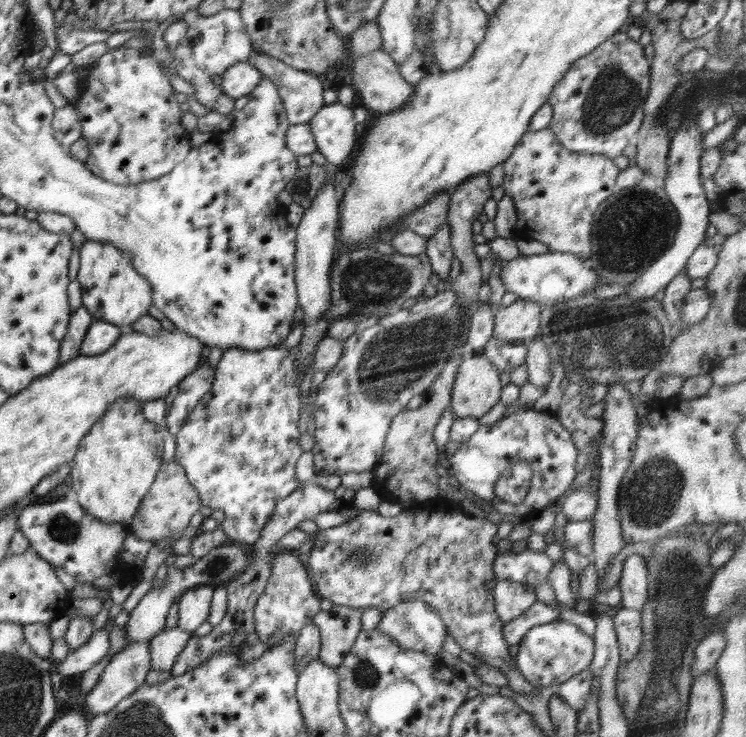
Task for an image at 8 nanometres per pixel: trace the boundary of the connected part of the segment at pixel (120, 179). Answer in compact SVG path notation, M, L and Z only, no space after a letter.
M111 49L94 65L82 69L79 79L80 97L74 107L78 109L78 119L82 123L81 136L88 139L90 147L84 166L94 175L119 185L138 184L168 174L186 157L191 147L186 142L189 133L180 121L183 115L180 99L159 60L144 55L139 49Z

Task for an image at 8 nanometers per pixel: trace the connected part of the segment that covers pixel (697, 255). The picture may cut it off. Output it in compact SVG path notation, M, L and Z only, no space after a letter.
M717 233L713 238L708 238L703 244L700 244L688 258L684 268L684 273L691 280L696 278L705 279L714 266L716 266L722 245L728 236Z

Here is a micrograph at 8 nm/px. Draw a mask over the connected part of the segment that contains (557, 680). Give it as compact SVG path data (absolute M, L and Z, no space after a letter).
M552 621L530 629L518 644L516 665L522 676L534 686L544 688L555 687L566 682L575 674L588 669L594 658L594 640L584 634L572 622Z

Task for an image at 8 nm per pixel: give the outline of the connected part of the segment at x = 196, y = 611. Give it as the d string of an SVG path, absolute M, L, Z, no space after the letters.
M196 586L185 590L177 601L179 608L177 626L184 631L194 632L206 622L213 594L212 586Z

